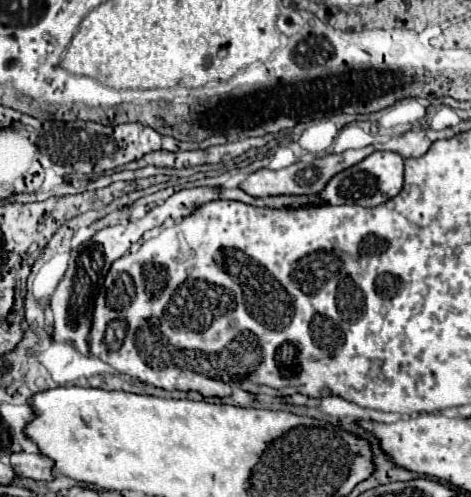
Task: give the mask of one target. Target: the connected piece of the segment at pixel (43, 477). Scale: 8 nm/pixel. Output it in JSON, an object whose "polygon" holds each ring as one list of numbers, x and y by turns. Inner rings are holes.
{"polygon":[[12,453,10,467,20,477,30,477,36,481,52,481,52,467,54,463,44,455,30,455,30,453]]}

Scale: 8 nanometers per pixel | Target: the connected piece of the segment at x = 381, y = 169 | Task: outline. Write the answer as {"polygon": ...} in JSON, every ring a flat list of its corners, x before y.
{"polygon":[[374,151,370,157,362,159,358,165,352,165,350,169,344,169,342,173,336,173,318,197,326,201,328,205,342,205,342,203,356,203,362,207,376,207,390,197,398,195,404,183,404,159,398,153,390,151]]}

